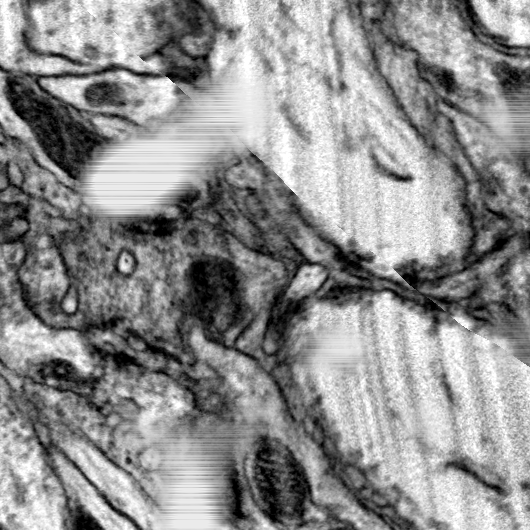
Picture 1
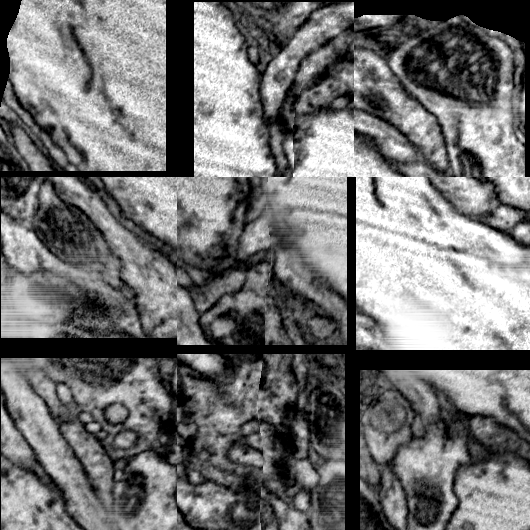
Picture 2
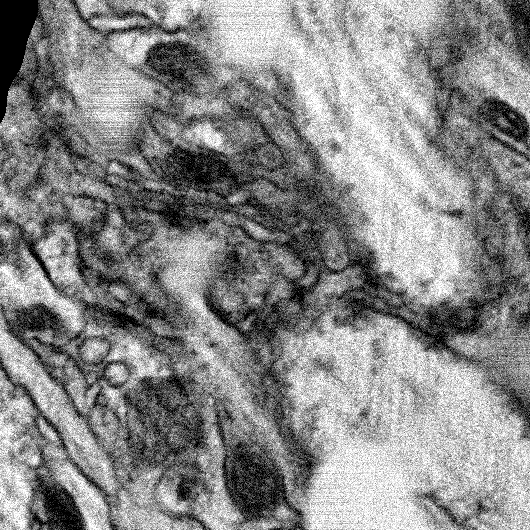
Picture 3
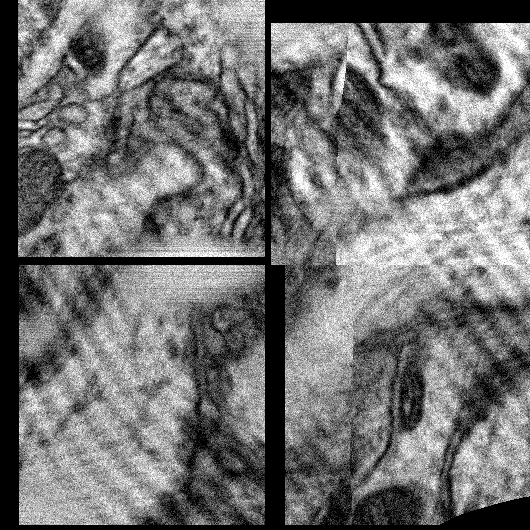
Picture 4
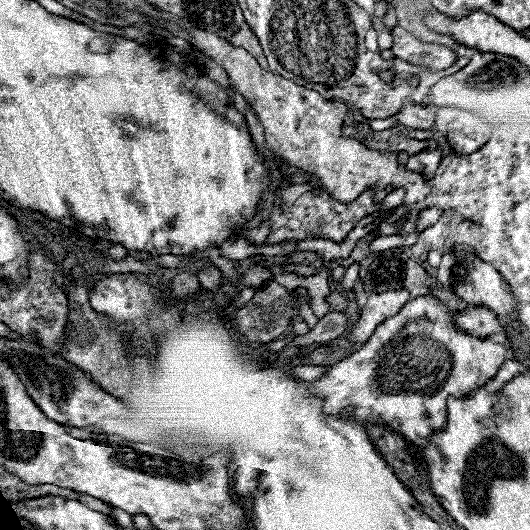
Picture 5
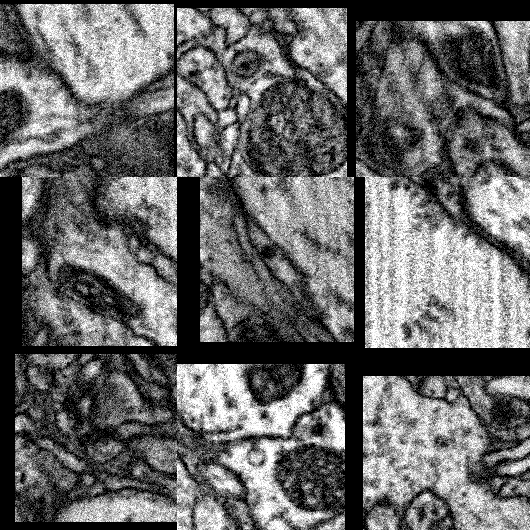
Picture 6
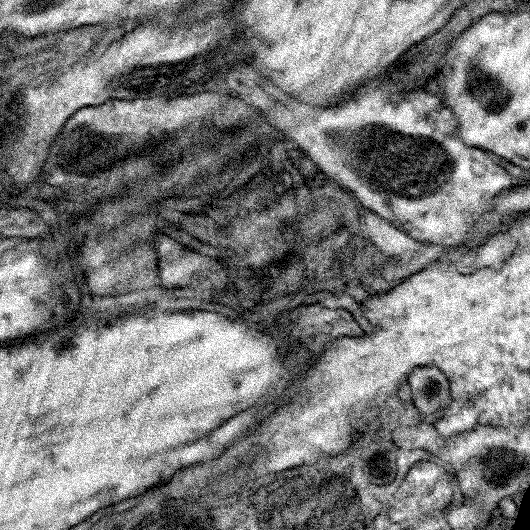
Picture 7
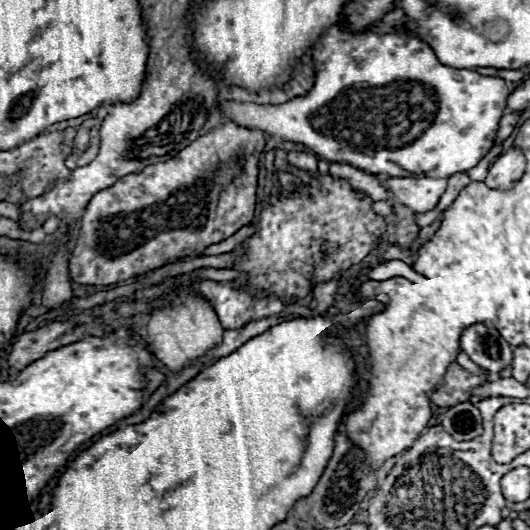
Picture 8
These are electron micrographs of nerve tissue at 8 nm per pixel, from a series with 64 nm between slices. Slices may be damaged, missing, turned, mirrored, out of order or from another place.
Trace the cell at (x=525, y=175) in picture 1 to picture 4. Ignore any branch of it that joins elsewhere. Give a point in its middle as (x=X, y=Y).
(x=360, y=448)

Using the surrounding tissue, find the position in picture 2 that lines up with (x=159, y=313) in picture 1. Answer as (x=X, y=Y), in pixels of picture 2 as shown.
(x=218, y=394)

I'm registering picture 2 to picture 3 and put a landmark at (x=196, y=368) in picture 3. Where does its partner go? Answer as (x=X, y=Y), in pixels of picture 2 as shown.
(x=155, y=330)

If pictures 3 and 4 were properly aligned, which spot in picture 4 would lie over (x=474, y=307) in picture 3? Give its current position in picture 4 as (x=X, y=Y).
(x=247, y=471)

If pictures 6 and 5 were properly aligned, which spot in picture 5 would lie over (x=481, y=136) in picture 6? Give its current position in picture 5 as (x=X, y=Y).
(x=34, y=313)

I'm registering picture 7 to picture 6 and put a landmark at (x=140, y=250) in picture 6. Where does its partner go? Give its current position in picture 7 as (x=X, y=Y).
(x=121, y=25)

